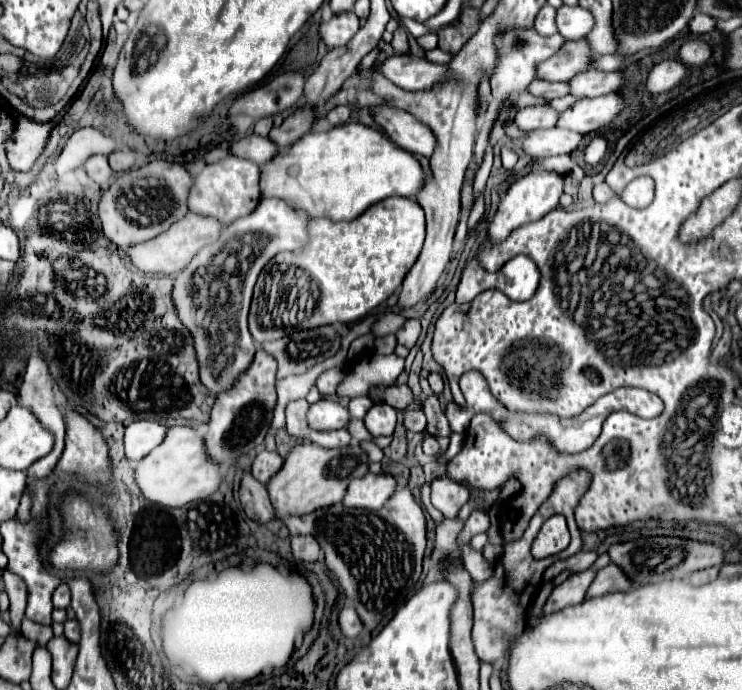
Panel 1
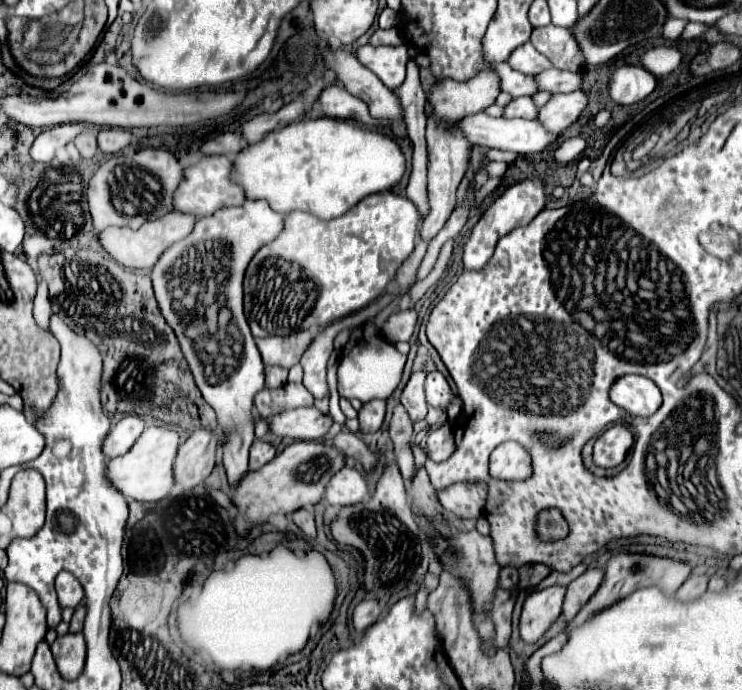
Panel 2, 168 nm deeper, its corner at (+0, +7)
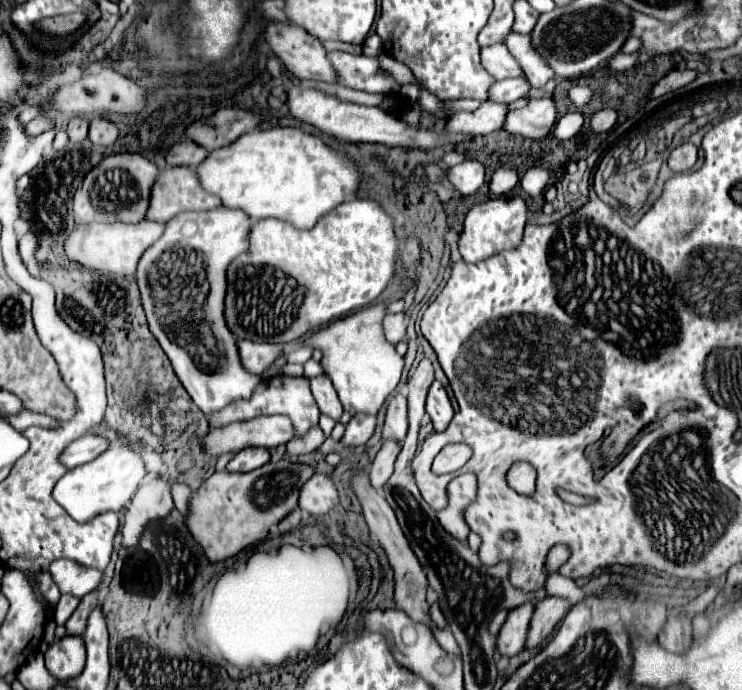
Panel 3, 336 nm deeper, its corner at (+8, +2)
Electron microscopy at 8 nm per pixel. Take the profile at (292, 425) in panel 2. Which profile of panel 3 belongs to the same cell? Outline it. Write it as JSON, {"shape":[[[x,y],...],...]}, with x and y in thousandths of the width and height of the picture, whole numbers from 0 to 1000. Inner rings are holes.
{"shape":[[[348,603],[332,612],[315,612],[302,620],[286,620],[270,646],[283,661],[299,661],[307,655],[323,655],[337,646],[369,649],[385,643],[396,632],[391,609],[385,603]]]}

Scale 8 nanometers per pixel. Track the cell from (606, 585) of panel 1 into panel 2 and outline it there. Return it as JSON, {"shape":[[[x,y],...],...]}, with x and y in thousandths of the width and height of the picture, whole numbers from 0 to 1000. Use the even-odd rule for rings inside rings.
{"shape":[[[792,822],[790,830],[784,830],[776,842],[765,848],[765,859],[757,880],[757,894],[763,900],[771,900],[779,886],[795,871],[795,865],[806,857],[806,851],[814,842],[814,825],[811,822]]]}

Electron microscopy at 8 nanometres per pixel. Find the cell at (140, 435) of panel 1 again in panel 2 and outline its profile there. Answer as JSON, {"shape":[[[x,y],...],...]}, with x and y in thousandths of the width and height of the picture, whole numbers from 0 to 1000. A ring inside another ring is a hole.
{"shape":[[[170,601],[167,607],[162,607],[151,619],[148,633],[140,639],[143,662],[162,662],[164,657],[173,657],[175,645],[186,639],[194,622],[197,622],[197,610],[186,601]]]}

